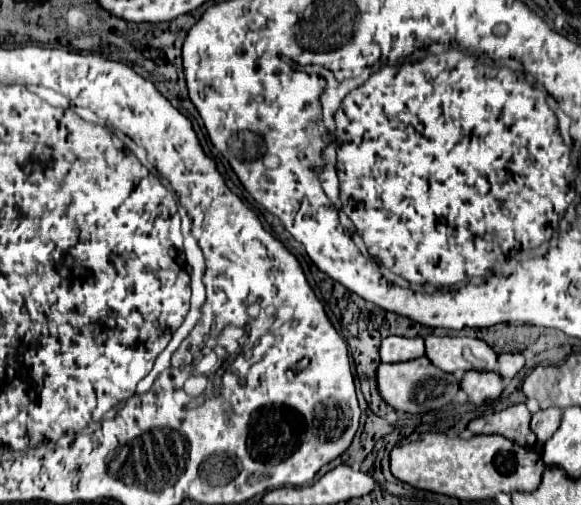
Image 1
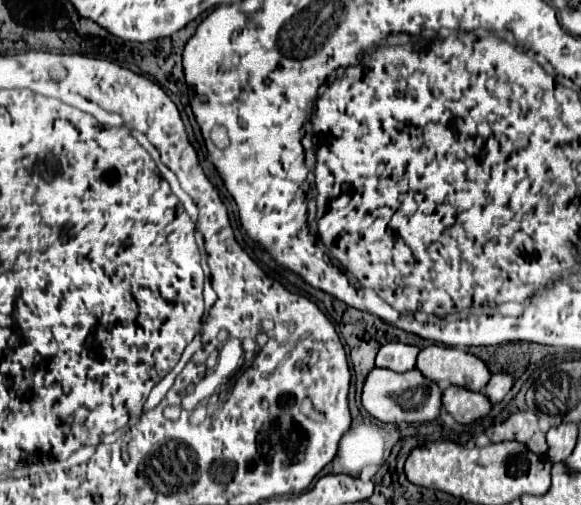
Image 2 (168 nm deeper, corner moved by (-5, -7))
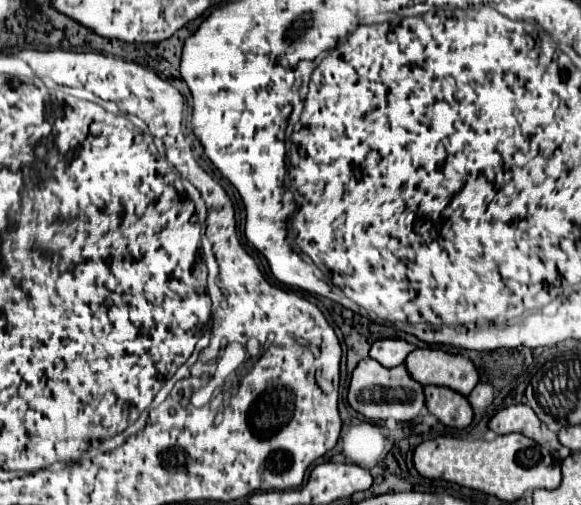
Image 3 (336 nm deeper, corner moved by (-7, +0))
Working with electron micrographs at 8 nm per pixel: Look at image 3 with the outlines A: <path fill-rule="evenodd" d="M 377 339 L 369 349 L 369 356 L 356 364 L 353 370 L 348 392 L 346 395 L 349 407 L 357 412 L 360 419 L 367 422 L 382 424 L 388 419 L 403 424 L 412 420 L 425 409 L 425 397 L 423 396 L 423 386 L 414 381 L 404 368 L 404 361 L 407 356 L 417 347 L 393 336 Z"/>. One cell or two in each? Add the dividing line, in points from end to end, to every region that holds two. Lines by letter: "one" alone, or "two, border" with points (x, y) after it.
A: two, border (369, 357), (388, 367), (402, 364)

